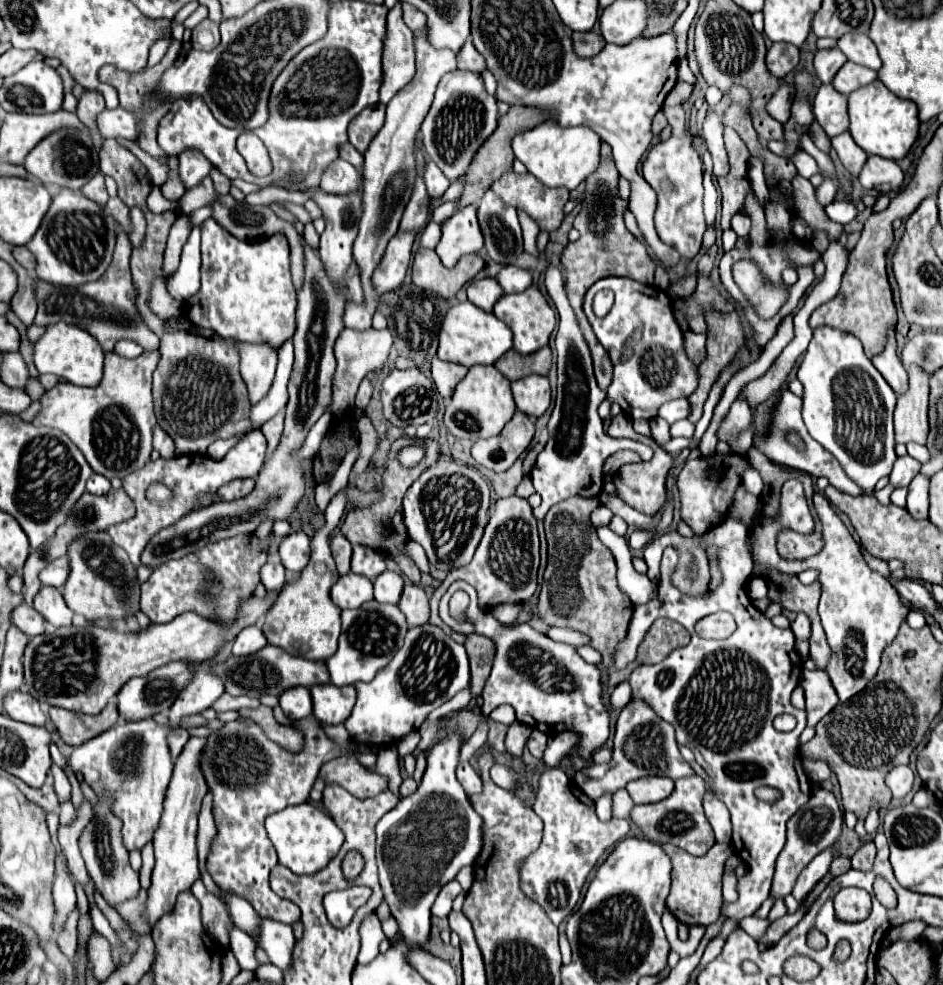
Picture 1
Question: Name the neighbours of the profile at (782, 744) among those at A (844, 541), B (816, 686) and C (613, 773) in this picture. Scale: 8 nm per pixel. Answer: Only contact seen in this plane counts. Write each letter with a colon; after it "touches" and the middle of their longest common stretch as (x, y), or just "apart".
A: touches (751, 550)
B: touches (806, 717)
C: touches (659, 716)

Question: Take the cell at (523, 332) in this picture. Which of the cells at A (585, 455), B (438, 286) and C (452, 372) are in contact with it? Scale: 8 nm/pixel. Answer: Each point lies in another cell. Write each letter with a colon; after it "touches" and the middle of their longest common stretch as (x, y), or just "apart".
A: touches (552, 306)
B: apart
C: apart

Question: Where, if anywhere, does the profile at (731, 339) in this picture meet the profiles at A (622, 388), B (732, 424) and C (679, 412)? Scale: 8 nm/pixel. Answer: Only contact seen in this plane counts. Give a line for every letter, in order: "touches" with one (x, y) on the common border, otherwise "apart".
A: touches (698, 382)
B: apart
C: touches (689, 407)

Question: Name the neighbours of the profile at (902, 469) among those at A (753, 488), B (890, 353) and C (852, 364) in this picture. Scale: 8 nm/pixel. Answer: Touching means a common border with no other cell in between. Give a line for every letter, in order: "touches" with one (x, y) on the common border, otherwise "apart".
A: apart
B: apart
C: touches (892, 466)

